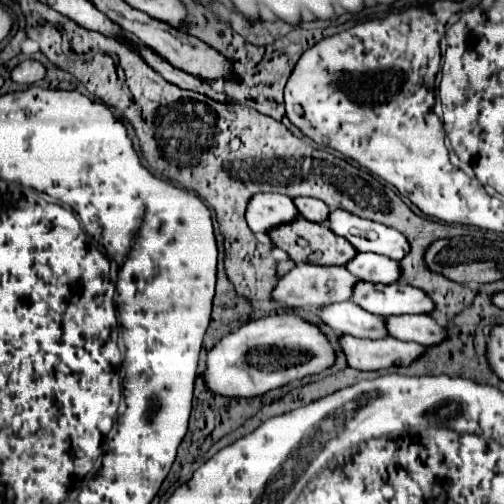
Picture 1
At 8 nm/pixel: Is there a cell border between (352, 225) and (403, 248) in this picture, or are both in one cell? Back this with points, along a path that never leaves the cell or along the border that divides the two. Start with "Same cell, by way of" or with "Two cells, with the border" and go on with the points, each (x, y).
Same cell, by way of (353, 223), (364, 226)

